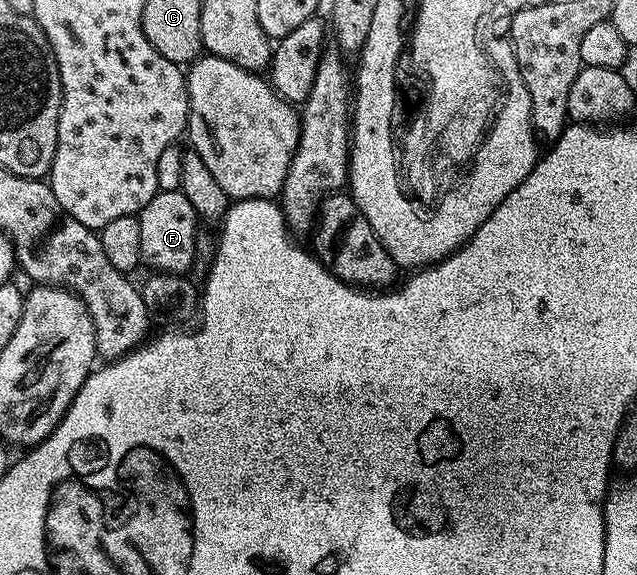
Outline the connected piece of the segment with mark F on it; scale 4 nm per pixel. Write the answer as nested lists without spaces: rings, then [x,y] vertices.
[[[180,189],[175,191],[158,190],[151,201],[139,212],[139,230],[142,237],[141,258],[157,273],[185,273],[197,255],[197,223],[199,217],[183,197]]]

